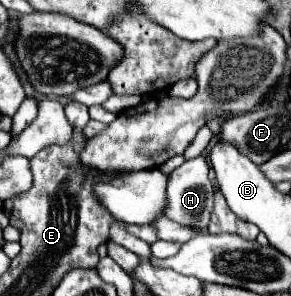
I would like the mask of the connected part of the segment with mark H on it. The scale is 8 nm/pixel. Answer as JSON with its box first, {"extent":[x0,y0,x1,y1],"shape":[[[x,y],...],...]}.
{"extent":[166,156,214,232],"shape":[[[196,156],[192,160],[186,160],[182,166],[178,166],[174,172],[168,176],[168,208],[166,208],[166,218],[184,224],[184,226],[194,226],[200,228],[202,232],[208,230],[208,220],[210,212],[214,206],[214,186],[208,180],[208,162],[204,156]]]}

